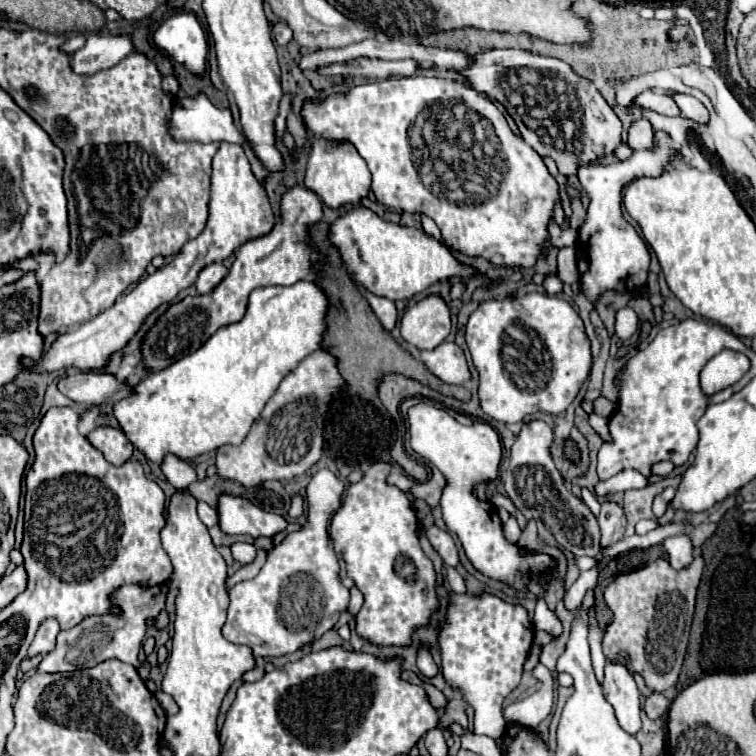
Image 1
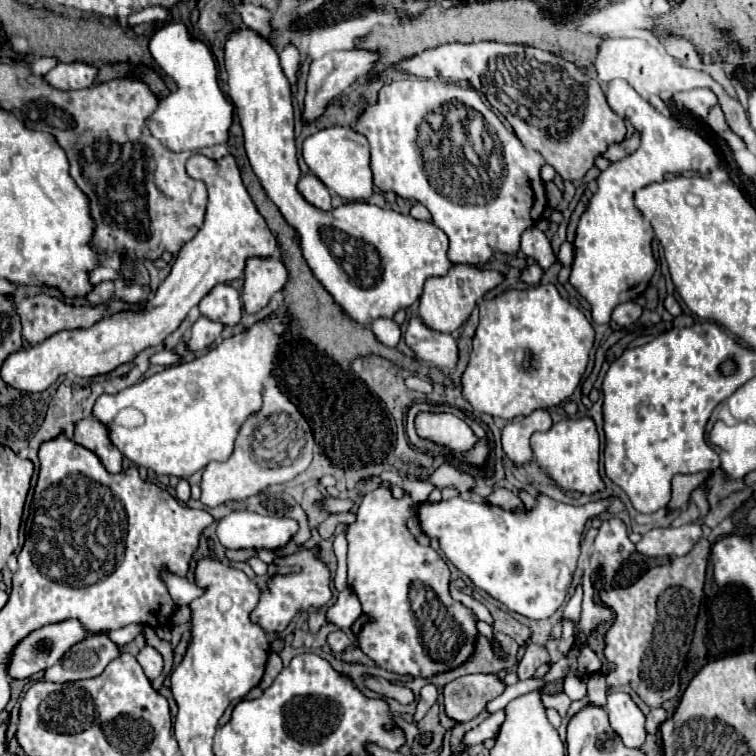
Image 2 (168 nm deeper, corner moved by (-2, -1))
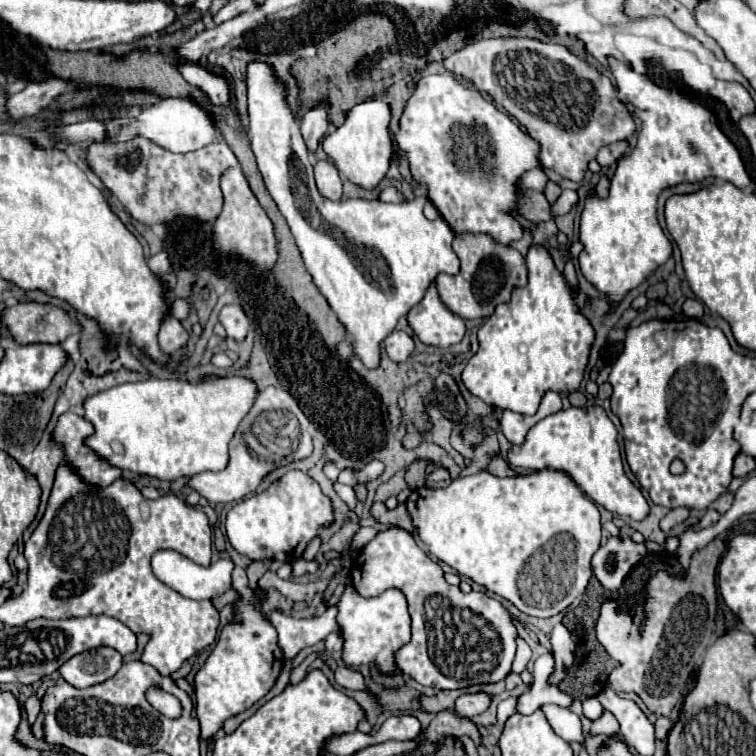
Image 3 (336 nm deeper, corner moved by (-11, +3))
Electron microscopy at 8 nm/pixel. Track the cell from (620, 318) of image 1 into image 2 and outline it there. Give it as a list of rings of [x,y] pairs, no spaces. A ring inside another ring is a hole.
[[[635,302],[619,304],[613,310],[613,322],[617,322],[617,326],[621,326],[621,328],[629,328],[629,326],[633,326],[641,318],[641,312],[643,312],[643,308],[637,306]]]

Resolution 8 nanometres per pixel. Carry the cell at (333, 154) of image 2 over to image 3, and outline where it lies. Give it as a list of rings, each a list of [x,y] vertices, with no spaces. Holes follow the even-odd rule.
[[[384,98],[366,100],[362,104],[356,104],[348,112],[346,122],[340,128],[336,128],[336,132],[332,132],[330,136],[326,136],[322,140],[324,152],[334,160],[338,172],[346,180],[350,180],[366,190],[372,190],[386,176],[386,170],[388,170],[392,154],[394,154],[392,138],[390,138],[390,130],[388,130],[390,118],[392,118],[390,104]]]

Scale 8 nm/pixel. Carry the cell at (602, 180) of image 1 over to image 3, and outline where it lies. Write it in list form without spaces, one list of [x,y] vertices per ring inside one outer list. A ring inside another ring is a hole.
[[[608,58],[608,62],[616,78],[618,94],[624,96],[622,102],[632,106],[632,112],[642,118],[642,130],[634,152],[618,162],[618,170],[610,184],[610,196],[606,200],[594,196],[586,200],[580,220],[584,250],[578,260],[584,278],[616,304],[672,256],[672,244],[658,222],[658,196],[666,188],[680,182],[720,178],[746,190],[750,186],[750,176],[736,146],[702,104],[678,90],[654,84],[646,74],[634,72],[626,62],[614,58]]]

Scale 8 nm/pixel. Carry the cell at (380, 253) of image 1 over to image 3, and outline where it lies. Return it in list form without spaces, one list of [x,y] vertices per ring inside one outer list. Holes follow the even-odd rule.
[[[252,62],[248,66],[246,84],[248,84],[248,114],[250,114],[248,138],[258,168],[264,176],[264,184],[272,194],[274,202],[278,204],[278,210],[286,218],[290,232],[296,240],[296,246],[304,258],[304,264],[314,278],[314,284],[318,286],[328,306],[334,310],[346,334],[350,336],[352,352],[362,360],[362,364],[368,370],[374,370],[380,364],[380,344],[396,328],[398,320],[406,316],[408,310],[424,298],[424,292],[428,290],[432,280],[440,272],[456,274],[460,270],[460,260],[452,250],[454,232],[444,218],[428,220],[422,214],[422,208],[428,201],[427,196],[400,204],[386,204],[380,200],[360,200],[360,198],[332,202],[324,198],[314,186],[310,154],[302,140],[300,126],[286,104],[284,84],[274,76],[272,68],[262,62]]]

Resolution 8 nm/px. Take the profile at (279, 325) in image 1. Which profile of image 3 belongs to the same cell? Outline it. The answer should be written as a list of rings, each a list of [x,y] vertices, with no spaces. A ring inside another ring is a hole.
[[[150,378],[132,384],[120,384],[84,400],[82,416],[94,426],[94,434],[84,440],[84,446],[88,446],[94,454],[120,470],[130,470],[166,482],[172,482],[180,476],[190,478],[206,470],[218,472],[226,468],[228,442],[232,440],[240,420],[252,408],[254,400],[256,384],[246,378],[212,378],[200,384]]]

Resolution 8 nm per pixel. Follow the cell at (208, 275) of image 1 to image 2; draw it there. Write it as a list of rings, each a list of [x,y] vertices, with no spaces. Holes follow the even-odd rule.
[[[217,284],[201,302],[199,310],[203,316],[235,326],[241,320],[241,298],[239,292],[229,284]]]

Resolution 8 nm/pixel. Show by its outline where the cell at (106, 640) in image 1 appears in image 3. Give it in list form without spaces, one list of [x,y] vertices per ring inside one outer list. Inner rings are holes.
[[[104,646],[72,656],[60,666],[58,672],[68,684],[76,688],[90,688],[112,678],[120,670],[120,666],[122,656],[114,648]]]

